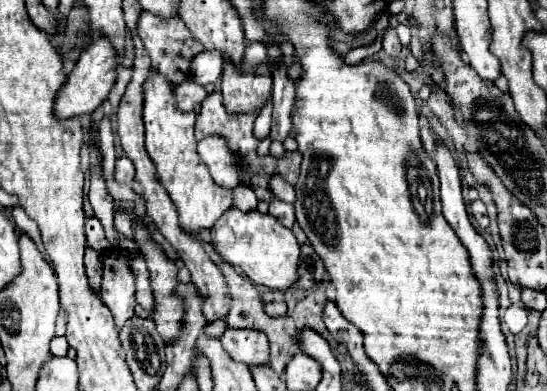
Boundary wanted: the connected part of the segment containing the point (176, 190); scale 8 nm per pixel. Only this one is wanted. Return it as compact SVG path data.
M151 68L149 78L143 84L143 92L147 154L155 162L157 176L177 206L179 224L183 224L187 232L211 228L233 204L233 190L219 186L197 154L197 138L193 134L195 106L199 106L207 98L205 86L199 86L193 80L169 84L159 70Z

